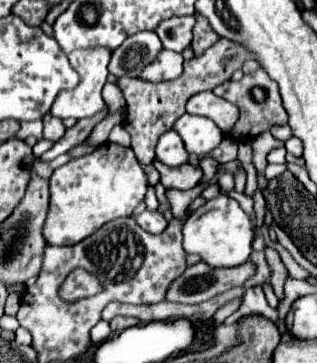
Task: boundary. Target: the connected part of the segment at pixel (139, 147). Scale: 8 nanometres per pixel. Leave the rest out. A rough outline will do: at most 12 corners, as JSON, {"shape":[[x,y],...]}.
{"shape":[[219,39],[183,63],[177,79],[119,77],[123,129],[141,165],[185,113],[189,97],[213,91],[253,59]]}

